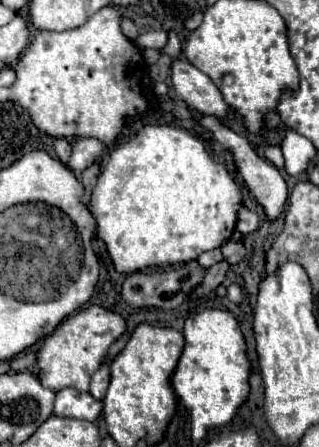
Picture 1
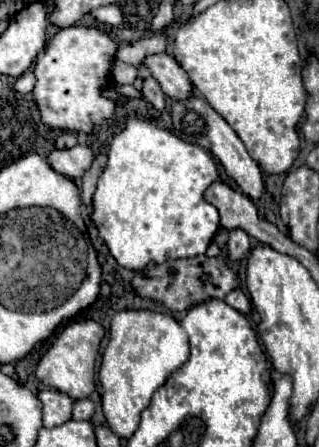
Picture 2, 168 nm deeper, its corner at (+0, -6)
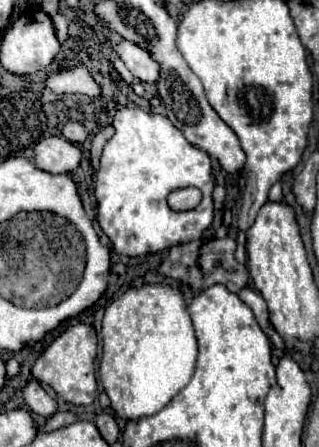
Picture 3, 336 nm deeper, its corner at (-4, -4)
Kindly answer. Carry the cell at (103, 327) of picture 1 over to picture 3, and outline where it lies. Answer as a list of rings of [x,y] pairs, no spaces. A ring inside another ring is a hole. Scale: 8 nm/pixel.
[[[75,324],[67,328],[49,348],[37,358],[31,374],[45,386],[51,386],[65,402],[75,406],[87,406],[97,396],[95,378],[95,356],[97,356],[97,332],[89,324]]]

